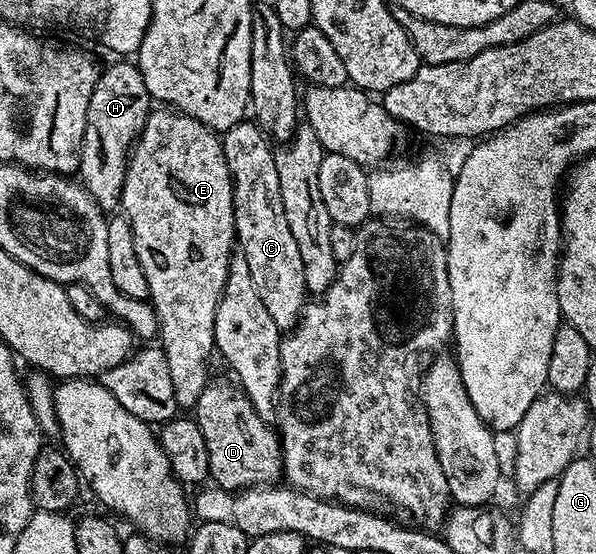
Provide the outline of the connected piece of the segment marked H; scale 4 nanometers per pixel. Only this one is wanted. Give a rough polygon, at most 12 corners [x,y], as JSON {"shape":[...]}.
{"shape":[[139,65],[104,66],[86,108],[78,178],[101,210],[126,194],[154,100]]}

